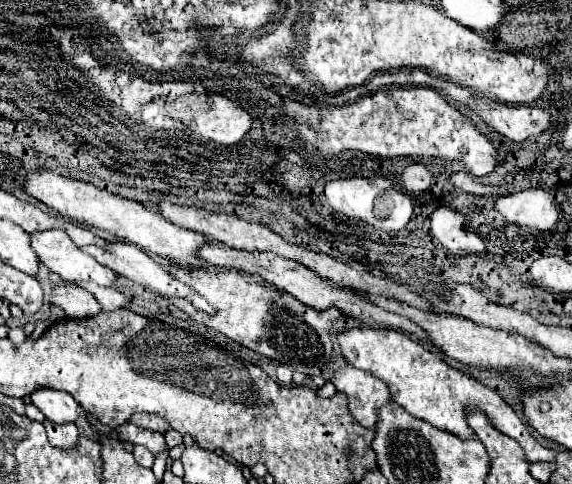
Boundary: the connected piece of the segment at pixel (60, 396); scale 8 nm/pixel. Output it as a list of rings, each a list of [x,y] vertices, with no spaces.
[[[42,388],[32,392],[30,400],[52,422],[74,422],[82,412],[78,402],[68,392],[60,392],[52,388]]]

